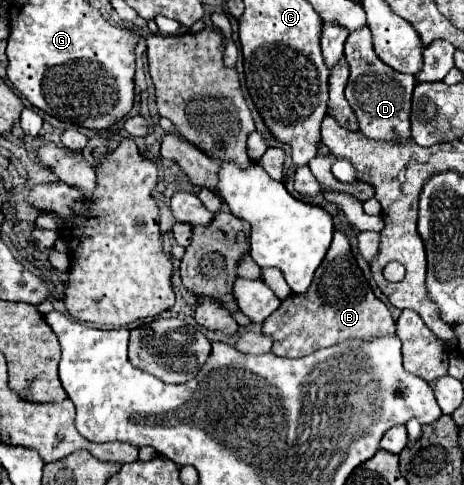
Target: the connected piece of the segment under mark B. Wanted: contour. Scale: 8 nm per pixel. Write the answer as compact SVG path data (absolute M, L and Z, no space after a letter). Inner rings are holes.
M334 232L332 246L316 270L308 292L292 294L282 300L280 308L264 320L262 332L274 336L274 354L300 358L304 354L312 354L320 348L328 348L352 338L374 340L380 336L394 336L396 324L388 306L374 296L370 284L356 266L348 238L342 232Z

